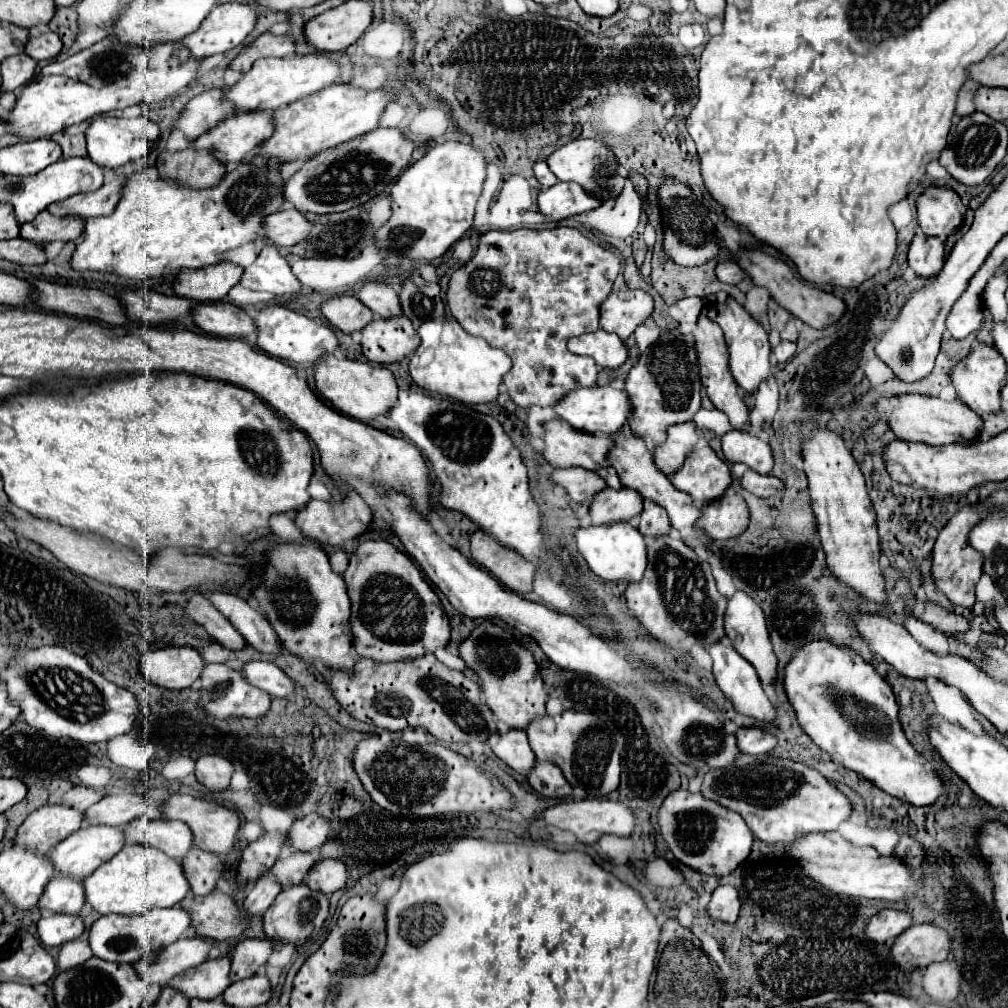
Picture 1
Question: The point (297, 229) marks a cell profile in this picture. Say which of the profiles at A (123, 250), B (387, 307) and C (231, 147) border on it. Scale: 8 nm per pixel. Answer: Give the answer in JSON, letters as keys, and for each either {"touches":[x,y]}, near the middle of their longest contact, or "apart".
{"A":{"touches":[277,211]},"B":"apart","C":"apart"}

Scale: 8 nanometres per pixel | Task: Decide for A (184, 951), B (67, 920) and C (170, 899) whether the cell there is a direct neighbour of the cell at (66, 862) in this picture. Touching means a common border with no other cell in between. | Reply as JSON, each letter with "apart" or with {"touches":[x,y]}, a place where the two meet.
{"A":"apart","B":"apart","C":{"touches":[105,861]}}

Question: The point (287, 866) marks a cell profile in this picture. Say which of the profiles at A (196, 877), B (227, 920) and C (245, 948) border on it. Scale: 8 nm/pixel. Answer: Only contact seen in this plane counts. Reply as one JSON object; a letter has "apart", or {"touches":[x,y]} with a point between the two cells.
{"A":"apart","B":"apart","C":"apart"}

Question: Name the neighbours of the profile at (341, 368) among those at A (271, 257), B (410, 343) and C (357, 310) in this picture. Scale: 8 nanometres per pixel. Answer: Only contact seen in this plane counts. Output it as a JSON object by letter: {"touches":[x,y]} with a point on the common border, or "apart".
{"A":"apart","B":{"touches":[377,363]},"C":"apart"}

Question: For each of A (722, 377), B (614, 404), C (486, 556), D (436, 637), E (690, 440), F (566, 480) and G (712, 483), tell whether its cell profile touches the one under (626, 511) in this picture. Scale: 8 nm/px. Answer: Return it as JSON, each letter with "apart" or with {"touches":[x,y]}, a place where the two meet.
{"A":"apart","B":"apart","C":"apart","D":"apart","E":"apart","F":{"touches":[597,493]},"G":"apart"}

